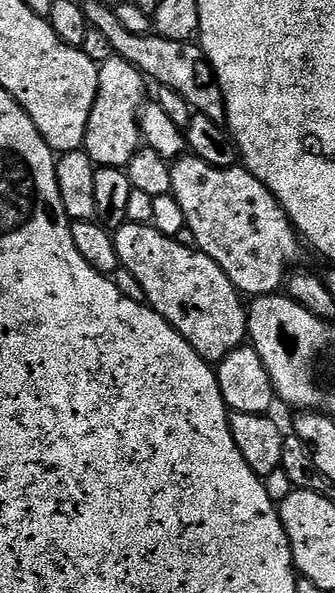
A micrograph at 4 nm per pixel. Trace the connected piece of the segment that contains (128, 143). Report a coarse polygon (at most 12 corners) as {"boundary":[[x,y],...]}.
{"boundary":[[115,57],[99,64],[83,150],[127,168],[142,146],[145,76]]}

